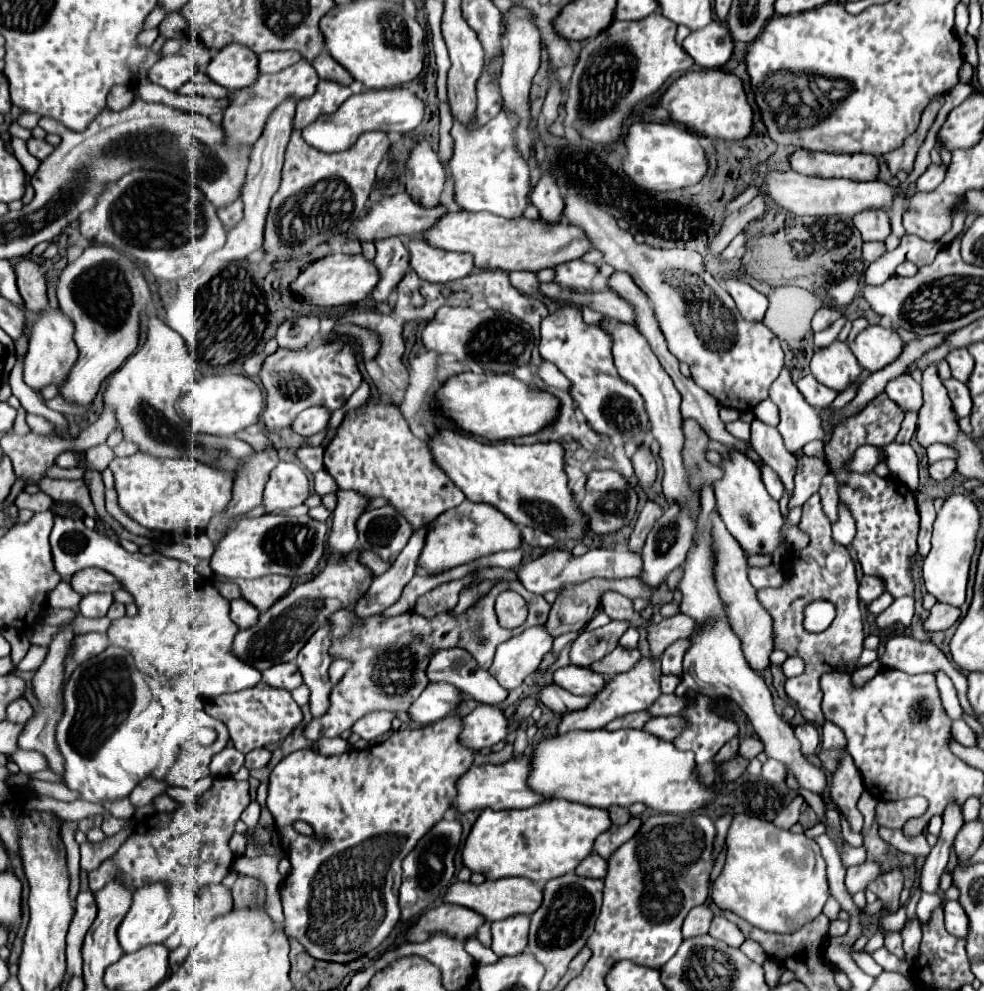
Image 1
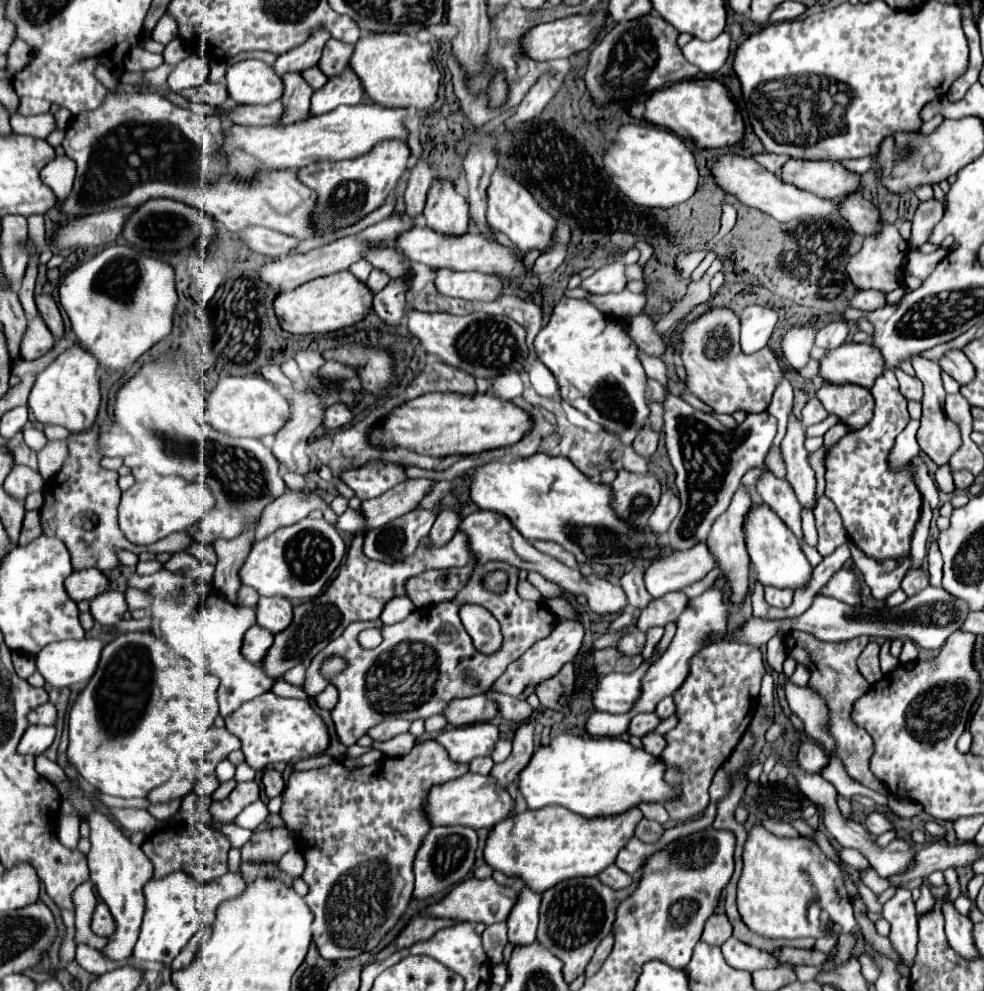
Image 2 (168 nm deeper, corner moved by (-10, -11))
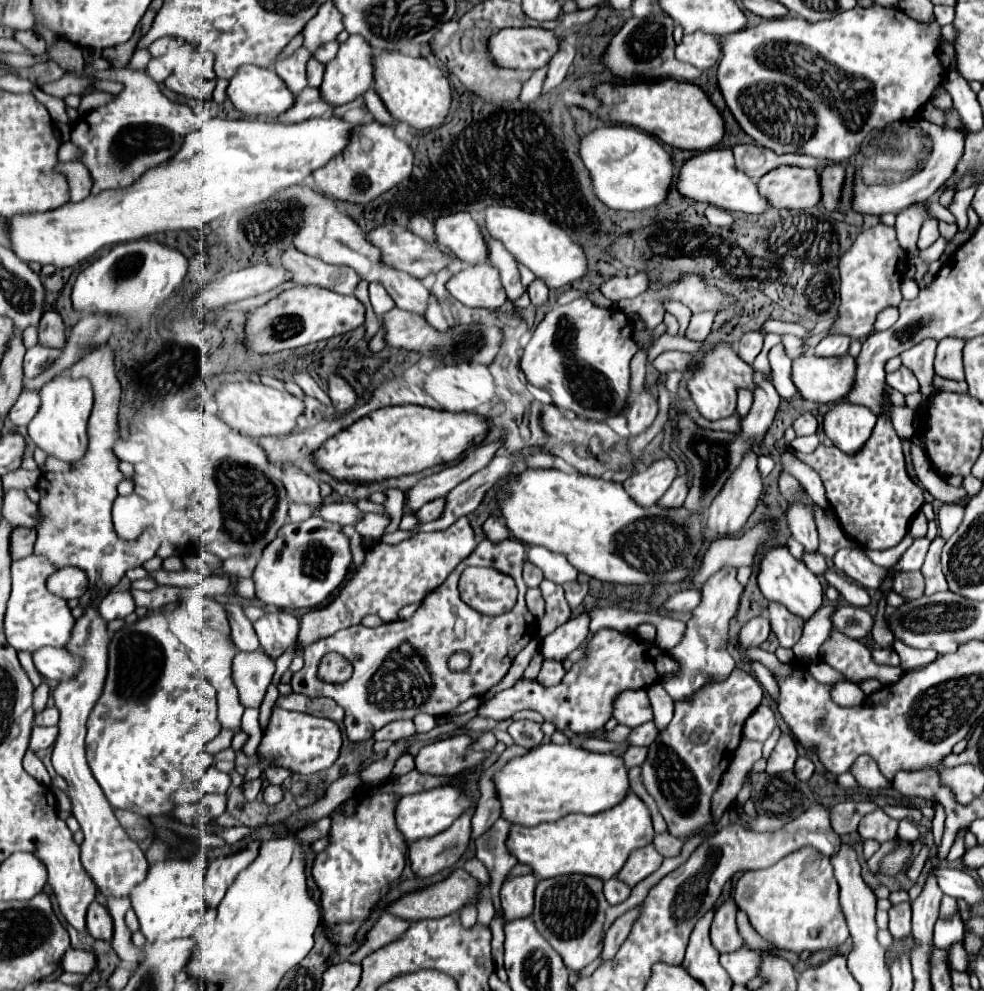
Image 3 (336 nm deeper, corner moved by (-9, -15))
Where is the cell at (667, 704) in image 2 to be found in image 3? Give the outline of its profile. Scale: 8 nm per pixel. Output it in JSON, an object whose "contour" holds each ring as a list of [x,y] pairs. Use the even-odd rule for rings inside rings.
{"contour":[[[648,721],[648,723],[640,725],[640,727],[636,727],[636,729],[630,733],[628,741],[630,741],[632,745],[650,745],[656,737],[658,737],[658,727],[656,727],[654,721]]]}

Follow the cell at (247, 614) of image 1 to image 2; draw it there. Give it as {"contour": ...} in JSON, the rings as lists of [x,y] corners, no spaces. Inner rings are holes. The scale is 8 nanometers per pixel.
{"contour":[[[255,625],[245,633],[243,655],[249,659],[249,663],[259,667],[259,663],[263,663],[263,655],[267,655],[267,647],[271,647],[271,643],[273,643],[273,635],[267,629]]]}

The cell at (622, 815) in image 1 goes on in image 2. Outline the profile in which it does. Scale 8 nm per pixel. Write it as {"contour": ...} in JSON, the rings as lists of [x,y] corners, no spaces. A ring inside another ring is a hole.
{"contour":[[[641,819],[641,823],[635,829],[635,837],[641,839],[643,843],[655,843],[661,839],[663,835],[663,825],[659,825],[657,821],[649,821],[649,819]]]}

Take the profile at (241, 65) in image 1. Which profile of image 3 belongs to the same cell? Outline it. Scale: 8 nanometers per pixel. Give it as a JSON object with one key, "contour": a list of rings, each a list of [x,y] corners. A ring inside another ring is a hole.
{"contour":[[[240,67],[226,89],[232,105],[252,117],[278,117],[294,103],[288,87],[272,69]]]}

